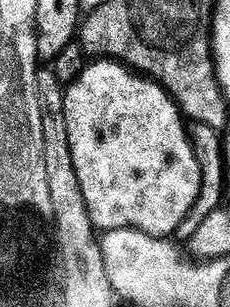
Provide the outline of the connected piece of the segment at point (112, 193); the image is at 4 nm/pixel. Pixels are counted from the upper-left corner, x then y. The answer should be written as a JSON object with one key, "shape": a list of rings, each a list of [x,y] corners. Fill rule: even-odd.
{"shape":[[[109,59],[91,60],[91,65],[71,83],[66,89],[66,98],[62,101],[60,116],[68,119],[68,143],[96,143],[96,169],[104,169],[104,185],[90,185],[88,191],[84,191],[84,201],[88,207],[88,213],[92,219],[95,230],[105,231],[108,229],[135,229],[144,231],[153,237],[173,238],[174,232],[179,232],[184,223],[184,215],[192,211],[192,203],[200,195],[200,163],[194,154],[194,148],[190,142],[190,129],[188,128],[187,118],[181,109],[178,108],[178,102],[171,97],[169,90],[158,84],[157,81],[151,81],[149,77],[133,70],[129,65],[120,61],[111,61]]]}

